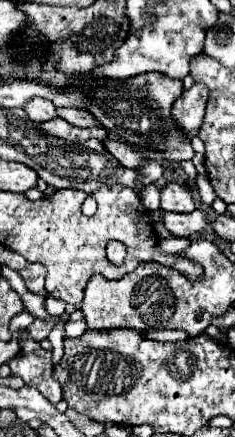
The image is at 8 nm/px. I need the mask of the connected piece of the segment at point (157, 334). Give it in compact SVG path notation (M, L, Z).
M146 330L142 332L142 336L156 342L182 342L190 338L184 330Z

